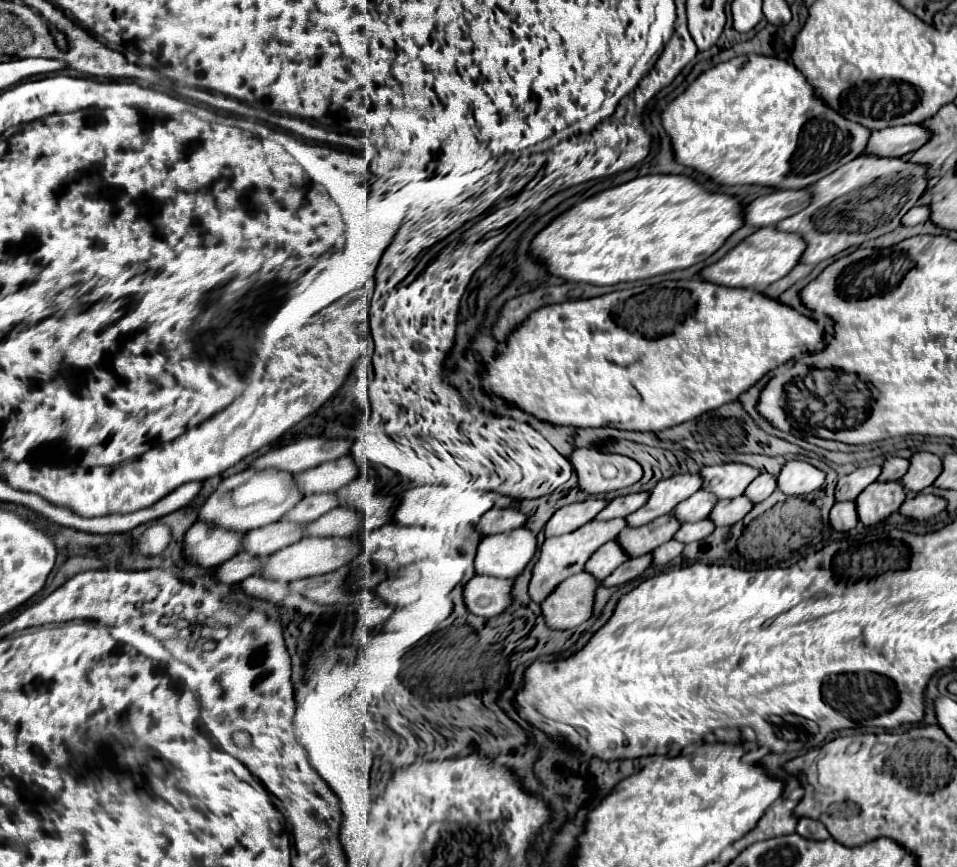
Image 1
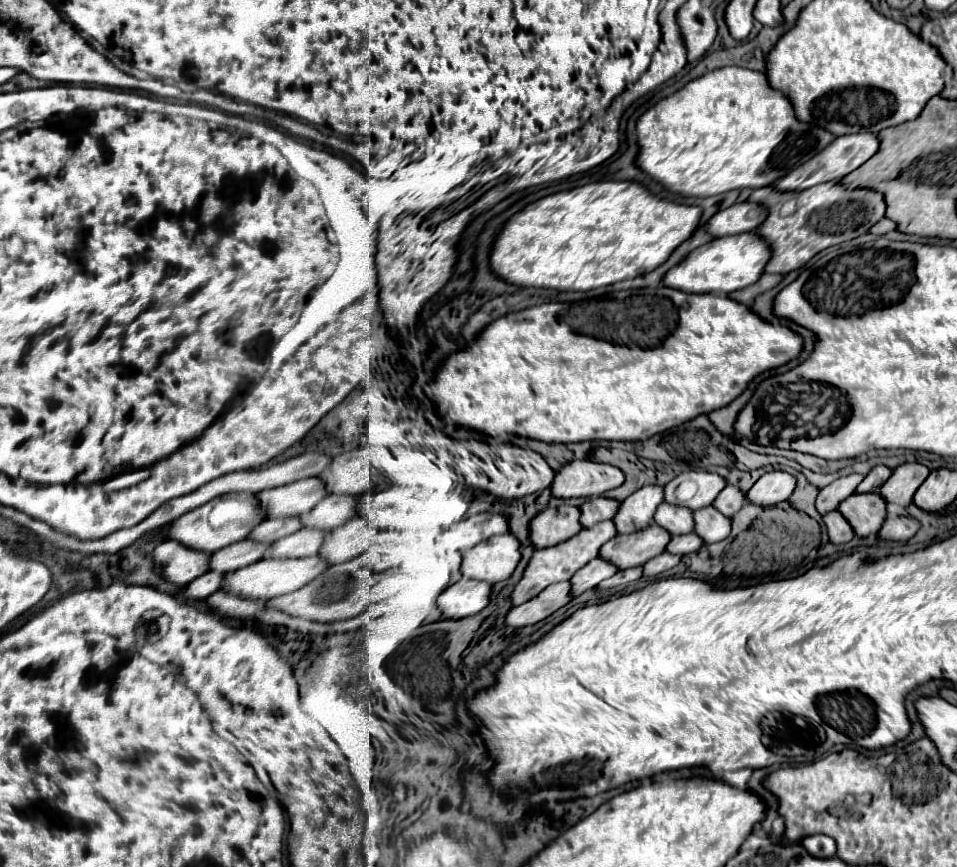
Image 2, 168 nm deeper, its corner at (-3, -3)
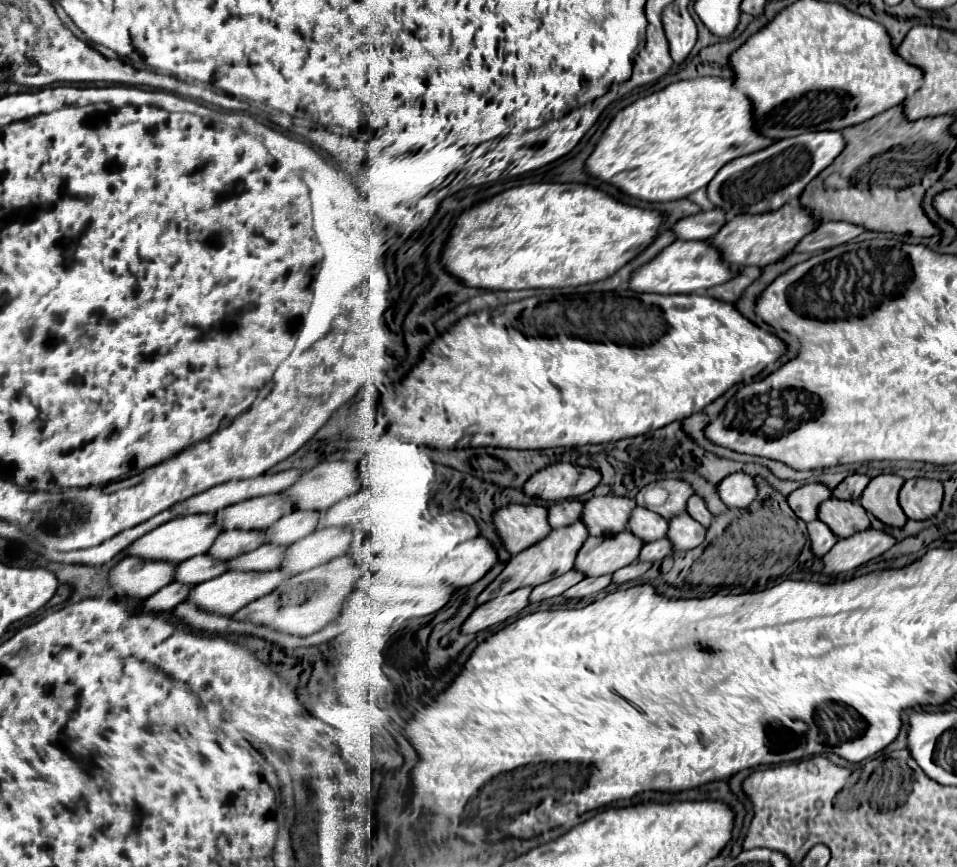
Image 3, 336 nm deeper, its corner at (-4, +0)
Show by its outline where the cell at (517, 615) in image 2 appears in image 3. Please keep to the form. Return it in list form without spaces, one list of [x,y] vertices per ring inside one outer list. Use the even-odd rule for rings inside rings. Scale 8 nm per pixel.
[[[520,588],[506,596],[496,596],[486,604],[476,606],[470,616],[462,622],[460,632],[462,634],[476,634],[480,630],[486,630],[490,626],[502,624],[504,620],[516,616],[526,604],[528,604],[528,592],[532,588]]]

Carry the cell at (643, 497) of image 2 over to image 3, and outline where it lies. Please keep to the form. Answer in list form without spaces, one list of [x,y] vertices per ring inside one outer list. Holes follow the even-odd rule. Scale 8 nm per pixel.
[[[612,494],[602,498],[590,498],[582,506],[580,522],[588,526],[588,536],[612,536],[620,530],[626,530],[634,506],[634,500],[618,498]]]

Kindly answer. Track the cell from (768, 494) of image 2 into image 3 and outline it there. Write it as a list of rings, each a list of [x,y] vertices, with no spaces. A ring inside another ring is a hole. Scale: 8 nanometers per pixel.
[[[742,472],[722,478],[716,484],[716,492],[728,508],[746,508],[756,498],[756,486],[752,476]]]

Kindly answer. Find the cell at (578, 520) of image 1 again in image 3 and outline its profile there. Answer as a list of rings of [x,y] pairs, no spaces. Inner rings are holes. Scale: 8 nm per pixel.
[[[506,504],[492,514],[492,524],[510,554],[518,554],[542,540],[552,528],[548,526],[546,508],[530,504]]]

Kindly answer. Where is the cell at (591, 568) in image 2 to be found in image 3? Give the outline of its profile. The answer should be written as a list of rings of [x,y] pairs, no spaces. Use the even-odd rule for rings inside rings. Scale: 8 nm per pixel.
[[[570,570],[568,574],[560,576],[560,578],[552,578],[540,586],[534,586],[532,592],[530,592],[530,602],[540,602],[540,600],[546,600],[546,598],[554,598],[554,596],[560,596],[564,590],[568,590],[570,586],[578,584],[584,576],[576,570]]]

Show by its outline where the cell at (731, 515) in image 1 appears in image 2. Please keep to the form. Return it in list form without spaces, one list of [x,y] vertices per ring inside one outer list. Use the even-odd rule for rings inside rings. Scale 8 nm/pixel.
[[[703,507],[695,511],[695,533],[705,545],[721,541],[731,533],[731,517],[723,517],[715,507]]]

